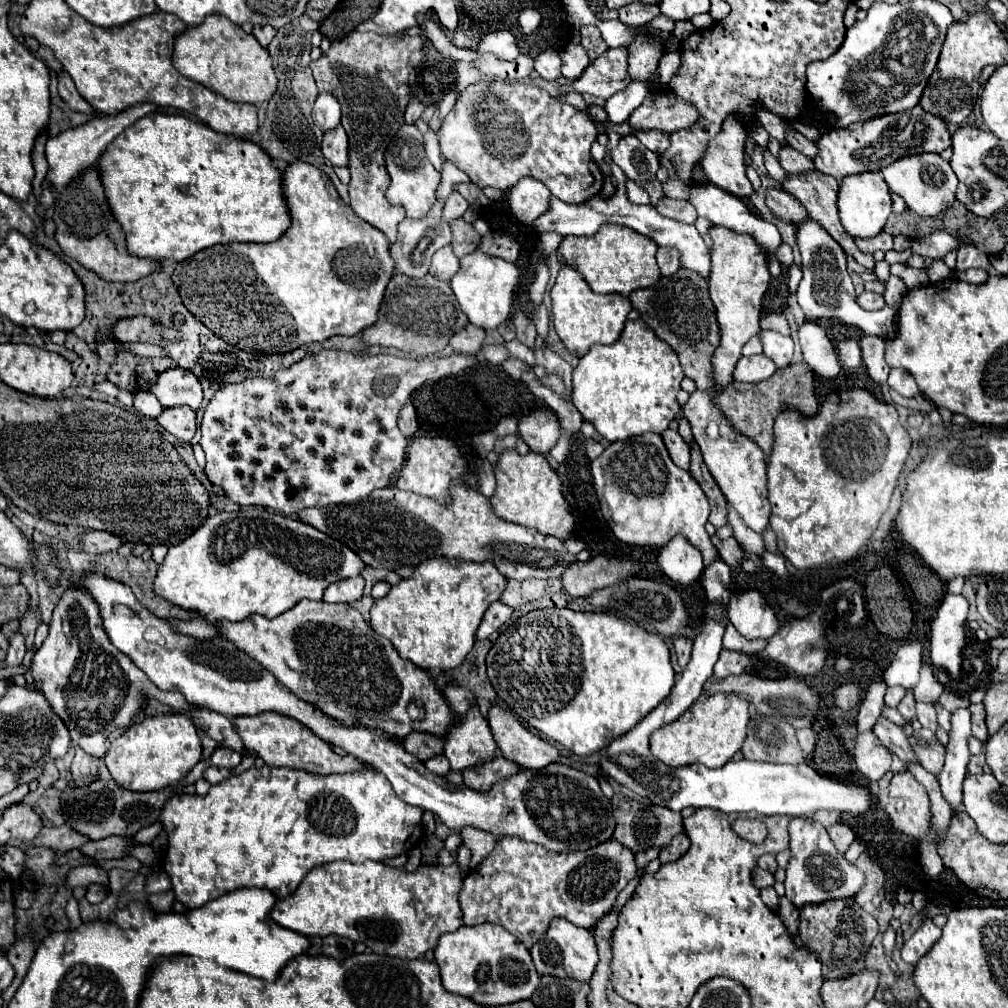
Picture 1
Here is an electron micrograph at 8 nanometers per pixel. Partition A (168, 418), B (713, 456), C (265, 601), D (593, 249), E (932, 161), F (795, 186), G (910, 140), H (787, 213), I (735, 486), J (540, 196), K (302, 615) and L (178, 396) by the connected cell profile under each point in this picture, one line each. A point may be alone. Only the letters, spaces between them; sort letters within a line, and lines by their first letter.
A
B I
C
D
E
F
G
H
J
K
L

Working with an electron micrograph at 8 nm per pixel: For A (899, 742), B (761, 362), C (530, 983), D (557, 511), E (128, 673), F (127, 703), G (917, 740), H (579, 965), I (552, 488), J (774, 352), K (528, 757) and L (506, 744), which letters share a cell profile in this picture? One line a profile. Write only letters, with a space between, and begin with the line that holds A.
A
B
C
D I
E F
G
H
J
K L

